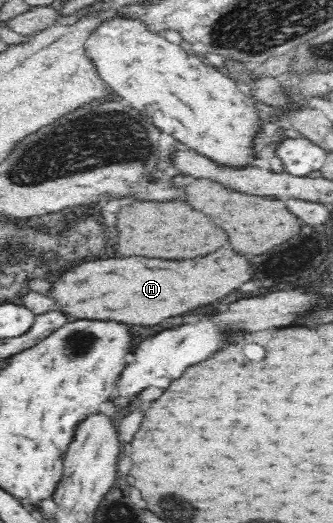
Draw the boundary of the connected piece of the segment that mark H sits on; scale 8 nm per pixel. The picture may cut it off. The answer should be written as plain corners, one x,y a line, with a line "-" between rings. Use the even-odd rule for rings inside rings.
220,248
214,254
194,258
194,260
148,260
142,256
130,256
130,258
110,258
110,260
96,260
76,266
72,272
66,272
58,282
52,282
50,296
62,306
64,312
70,312
72,316
90,318
90,320
112,320
120,324
140,324
140,326
154,326
160,324
164,318
170,316
182,316
190,310
196,310
200,306
212,304
234,290
238,290
242,284
250,282
254,278
254,266
250,260
242,254
238,254
232,248

